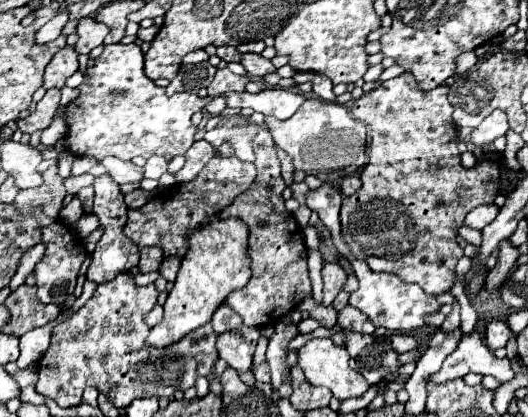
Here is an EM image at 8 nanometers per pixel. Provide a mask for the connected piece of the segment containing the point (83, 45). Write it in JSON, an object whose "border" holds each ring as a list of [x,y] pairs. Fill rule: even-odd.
{"border":[[[83,17],[77,25],[77,35],[79,35],[77,53],[89,55],[89,51],[103,45],[103,39],[107,33],[109,33],[109,27],[105,27],[103,23],[97,23],[91,17]]]}

